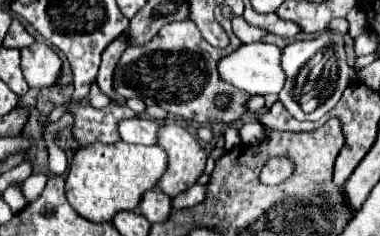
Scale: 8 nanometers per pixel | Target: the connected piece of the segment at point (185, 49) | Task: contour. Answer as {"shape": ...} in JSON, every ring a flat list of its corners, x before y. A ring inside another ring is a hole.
{"shape":[[191,20,169,23,157,33,151,43,143,47,127,47,123,51,115,69,115,91,125,99,141,97,145,105,161,105,169,113,187,121,229,125,247,113,247,101,251,99,251,95,235,89,233,85,227,85,217,73,217,63,239,43,241,41,235,37,235,33,231,33,231,45,227,49,217,49,201,37,197,25,191,23],[221,91,233,97,231,107,225,111,213,107,213,99]]}

